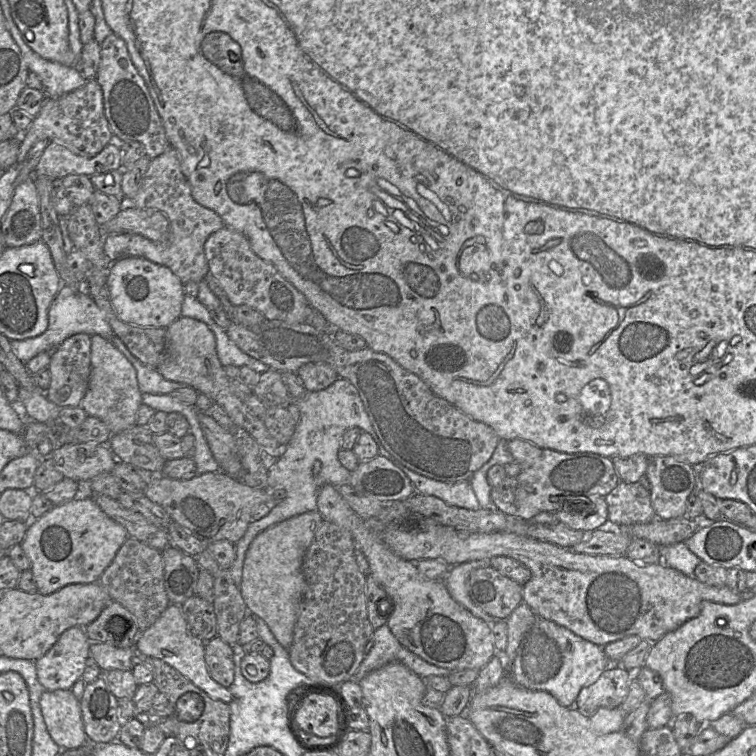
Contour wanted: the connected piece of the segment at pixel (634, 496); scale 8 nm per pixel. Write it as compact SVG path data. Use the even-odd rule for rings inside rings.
M640 482L619 484L605 496L608 526L625 528L656 518L650 491Z

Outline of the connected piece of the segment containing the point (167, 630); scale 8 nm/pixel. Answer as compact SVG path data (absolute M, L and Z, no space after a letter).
M170 603L149 628L139 633L134 648L139 656L154 657L170 665L210 697L227 704L232 701L230 691L210 676L204 657L205 642L191 633L181 605Z

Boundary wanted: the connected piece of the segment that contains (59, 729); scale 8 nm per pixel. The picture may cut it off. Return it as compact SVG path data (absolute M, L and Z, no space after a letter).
M71 689L44 691L40 706L47 730L62 750L77 749L87 741L80 701Z

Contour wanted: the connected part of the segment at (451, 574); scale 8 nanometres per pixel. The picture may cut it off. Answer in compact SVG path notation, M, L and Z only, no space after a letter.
M478 560L450 566L449 571L441 580L445 583L449 594L455 601L464 606L475 617L493 625L498 620L477 607L467 592L467 580L469 574L475 569L484 567L491 567L489 560Z

